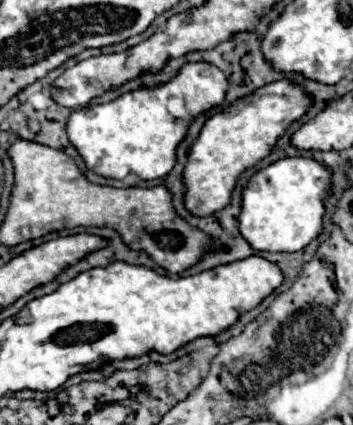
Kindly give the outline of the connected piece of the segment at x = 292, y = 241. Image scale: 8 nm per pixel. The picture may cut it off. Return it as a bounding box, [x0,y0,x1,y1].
[239,156,333,252]

